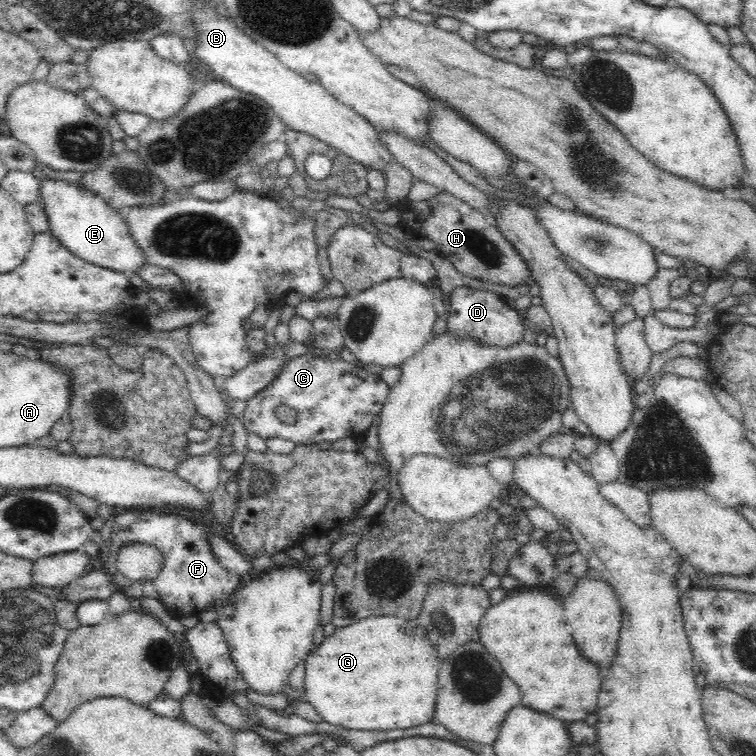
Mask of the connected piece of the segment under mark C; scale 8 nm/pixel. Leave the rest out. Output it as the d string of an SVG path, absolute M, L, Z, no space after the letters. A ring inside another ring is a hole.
M304 354L296 357L286 357L280 368L276 370L274 378L266 388L260 389L252 398L245 402L245 412L242 418L243 426L249 432L254 432L262 438L280 438L291 440L296 445L318 444L322 440L335 442L340 438L354 438L362 442L366 428L370 426L373 418L377 416L383 408L383 404L388 396L390 387L374 374L366 373L362 366L356 367L343 361L341 358L317 358L312 354ZM279 406L289 406L298 413L298 419L294 424L280 422L274 414L274 410Z

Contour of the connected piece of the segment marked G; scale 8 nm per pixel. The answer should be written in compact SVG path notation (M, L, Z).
M368 616L356 624L338 628L319 646L308 652L304 667L304 692L299 700L311 704L323 721L352 730L402 730L426 724L434 716L436 680L442 660L428 634L416 620L402 620L396 616Z

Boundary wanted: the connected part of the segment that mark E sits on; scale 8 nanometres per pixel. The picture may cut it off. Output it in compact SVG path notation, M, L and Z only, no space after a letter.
M44 180L40 183L41 204L49 218L51 233L81 260L100 268L108 268L125 276L138 274L148 262L131 235L128 223L118 210L78 183Z

